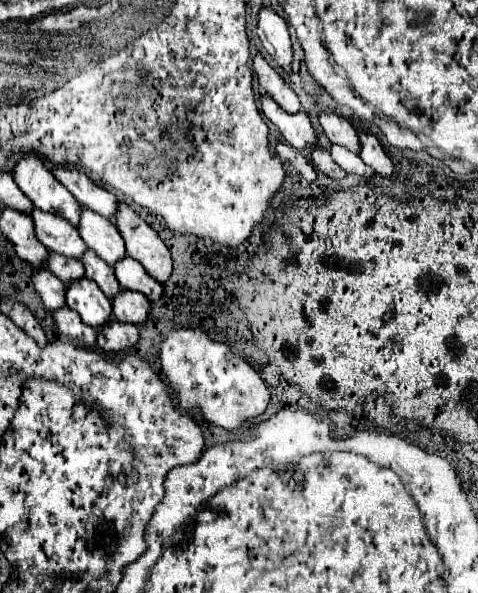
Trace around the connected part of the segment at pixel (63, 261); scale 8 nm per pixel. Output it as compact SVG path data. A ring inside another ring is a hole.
M56 252L50 254L48 258L48 264L46 264L52 274L56 274L64 284L70 284L72 280L80 280L84 278L84 266L80 264L80 260L74 260L74 258L64 258Z

